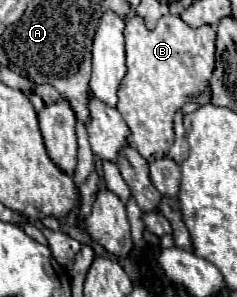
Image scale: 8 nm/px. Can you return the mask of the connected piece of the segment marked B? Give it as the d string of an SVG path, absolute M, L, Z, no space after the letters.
M129 16L125 26L127 74L119 84L117 110L129 126L129 146L147 162L165 158L173 144L175 112L199 96L215 68L215 30L211 26L191 28L179 16L163 16L153 30L147 30L139 16Z

